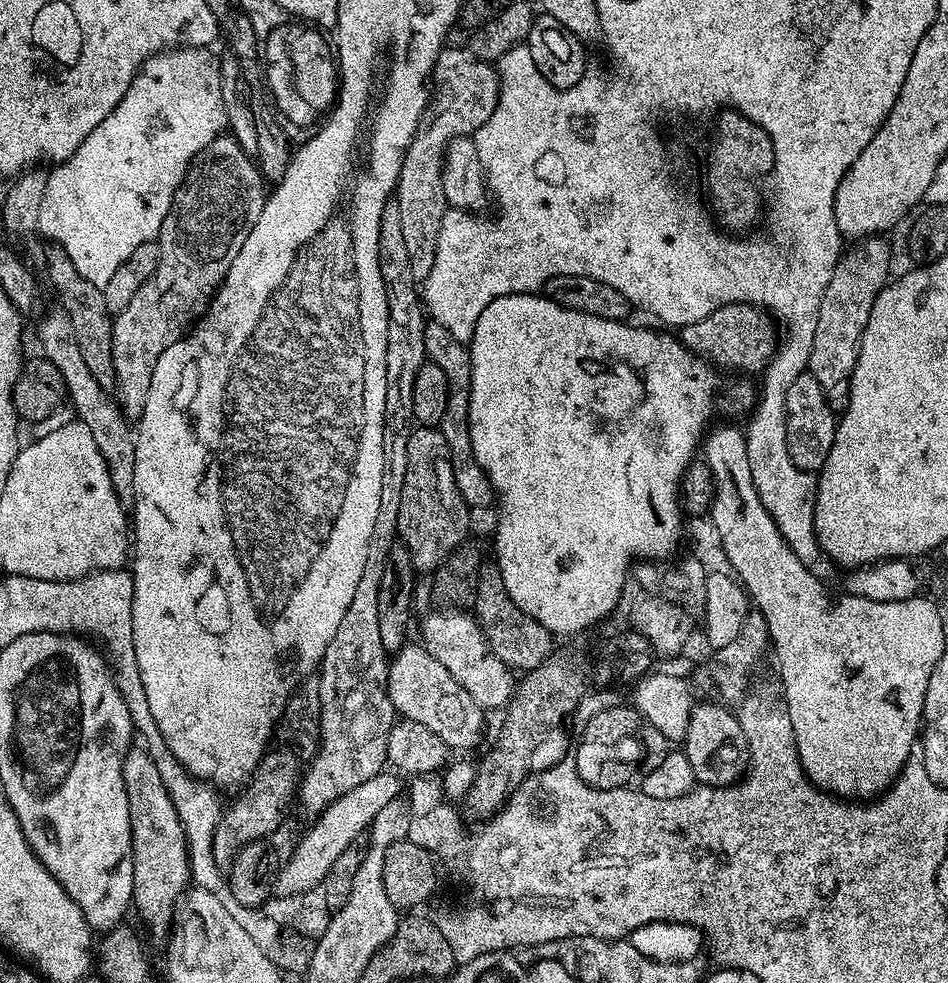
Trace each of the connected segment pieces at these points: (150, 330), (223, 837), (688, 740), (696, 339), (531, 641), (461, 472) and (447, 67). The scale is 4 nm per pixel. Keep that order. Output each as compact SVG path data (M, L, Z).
M221 134L214 137L192 159L188 173L184 175L184 183L174 194L170 210L160 227L158 266L154 274L150 274L150 278L142 282L142 287L138 294L134 294L130 306L115 313L112 321L112 354L116 379L114 399L129 421L139 421L140 415L146 410L150 378L154 378L154 365L158 363L158 358L162 358L162 350L181 340L212 303L216 289L226 278L234 258L238 258L238 250L242 250L242 242L250 238L250 230L254 230L254 222L258 222L258 214L262 214L265 199L266 181L260 175L255 159L238 146L232 135Z
M272 750L261 760L254 779L243 789L245 792L229 807L227 805L223 809L217 823L213 838L213 858L222 873L226 874L232 868L232 860L241 848L255 840L268 838L268 835L283 822L284 811L287 810L288 803L291 800L293 803L301 772L302 764L300 766L292 752Z
M723 703L700 704L693 707L682 751L694 769L697 785L705 788L731 788L743 777L748 767L748 743L736 715Z
M727 304L718 306L714 314L706 314L702 322L683 325L678 340L693 356L707 360L709 365L720 370L740 368L743 364L764 366L772 359L774 351L771 323L773 321L754 304Z
M495 562L485 563L481 567L474 619L484 631L488 649L510 670L538 667L554 651L553 633L534 618L530 618L530 614L523 612L514 602L514 598L510 598L510 590L506 590L506 582L502 582L500 565Z
M428 322L424 325L424 355L431 363L442 366L442 374L446 374L448 401L446 402L446 414L442 414L438 427L442 438L446 438L448 461L454 474L454 486L458 486L458 494L462 494L469 509L484 508L488 503L493 503L494 489L488 481L488 475L482 470L482 466L478 466L478 462L472 456L470 446L468 399L472 385L472 357L469 349L465 341L454 338L454 334L446 330L446 326Z
M451 46L440 49L430 80L435 88L416 127L416 135L404 151L400 181L394 193L402 218L402 239L406 242L406 255L410 258L408 272L416 282L423 282L430 270L434 270L438 230L446 211L442 190L444 152L451 140L472 136L488 121L490 114L494 114L500 93L500 77L489 61L477 60L471 51L464 49L463 52Z

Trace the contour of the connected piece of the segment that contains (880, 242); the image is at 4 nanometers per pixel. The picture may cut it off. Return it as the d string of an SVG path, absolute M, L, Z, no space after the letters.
M874 235L853 243L852 249L849 252L847 249L834 266L834 274L820 299L818 330L814 330L808 371L818 378L818 386L822 386L826 402L837 414L843 413L848 404L852 371L858 362L860 339L866 330L870 310L874 310L876 295L890 280L888 263L892 260L892 248L884 240L887 239Z

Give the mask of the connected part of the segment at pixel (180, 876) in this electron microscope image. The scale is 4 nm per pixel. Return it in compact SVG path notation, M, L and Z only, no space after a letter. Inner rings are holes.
M132 746L124 753L122 778L132 827L132 904L135 912L137 910L146 920L151 932L162 938L171 929L175 908L190 884L191 868L188 865L187 840L184 837L174 802L171 801L170 794L167 792L166 784L162 782L162 777L158 774L158 769L154 766L145 747Z

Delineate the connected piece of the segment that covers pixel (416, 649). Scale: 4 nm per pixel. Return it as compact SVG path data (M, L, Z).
M405 643L389 661L387 692L391 704L403 719L418 722L432 730L450 750L472 749L480 740L485 711L454 680L442 662L430 655L421 643L412 643Z

